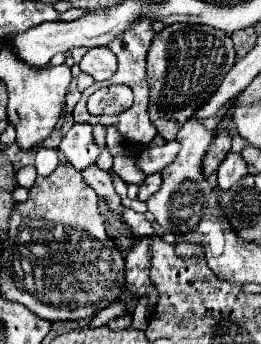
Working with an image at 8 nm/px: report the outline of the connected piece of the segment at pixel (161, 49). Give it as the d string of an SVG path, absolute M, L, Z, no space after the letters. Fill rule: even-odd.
M168 25L162 29L148 51L148 85L150 85L150 119L166 141L174 141L182 125L214 95L226 73L236 63L236 49L220 29L206 25Z

